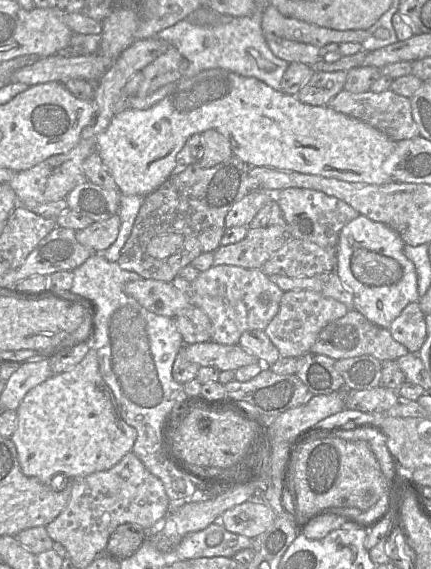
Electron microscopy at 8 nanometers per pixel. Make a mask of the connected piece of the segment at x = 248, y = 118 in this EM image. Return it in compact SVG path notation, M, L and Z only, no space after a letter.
M221 68L182 77L162 100L148 109L126 108L117 112L107 129L98 134L97 152L123 195L147 196L172 175L176 156L188 139L209 129L224 135L230 141L234 156L248 165L376 185L392 182L396 169L396 144L376 128L328 106L305 104L297 96L274 90L257 78Z

